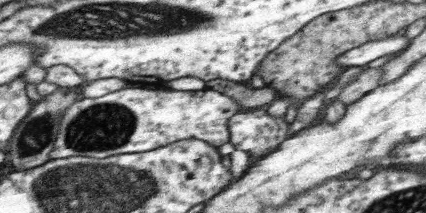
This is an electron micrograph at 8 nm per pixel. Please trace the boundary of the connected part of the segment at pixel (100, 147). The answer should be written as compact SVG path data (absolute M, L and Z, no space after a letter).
M128 87L101 97L81 98L63 110L49 160L141 153L182 139L201 139L219 147L228 142L229 119L237 114L235 99L205 88L175 91L161 87Z

